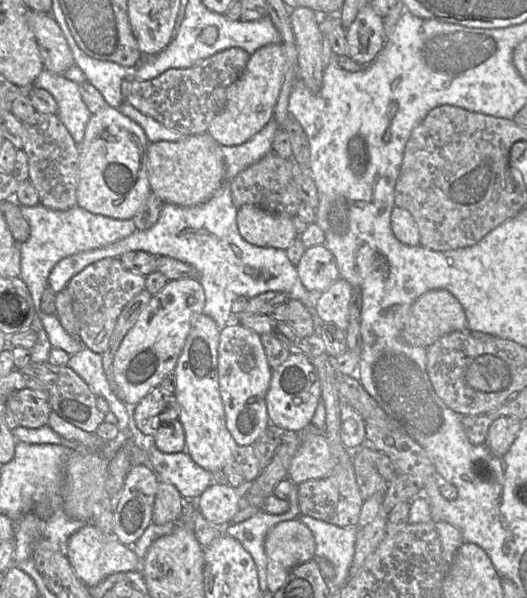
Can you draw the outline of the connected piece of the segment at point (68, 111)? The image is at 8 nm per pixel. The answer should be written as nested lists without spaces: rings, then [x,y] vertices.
[[[74,64],[62,74],[44,69],[33,82],[34,87],[45,89],[54,97],[58,105],[56,114],[78,145],[92,114],[80,94],[79,84],[85,81],[83,71]]]

